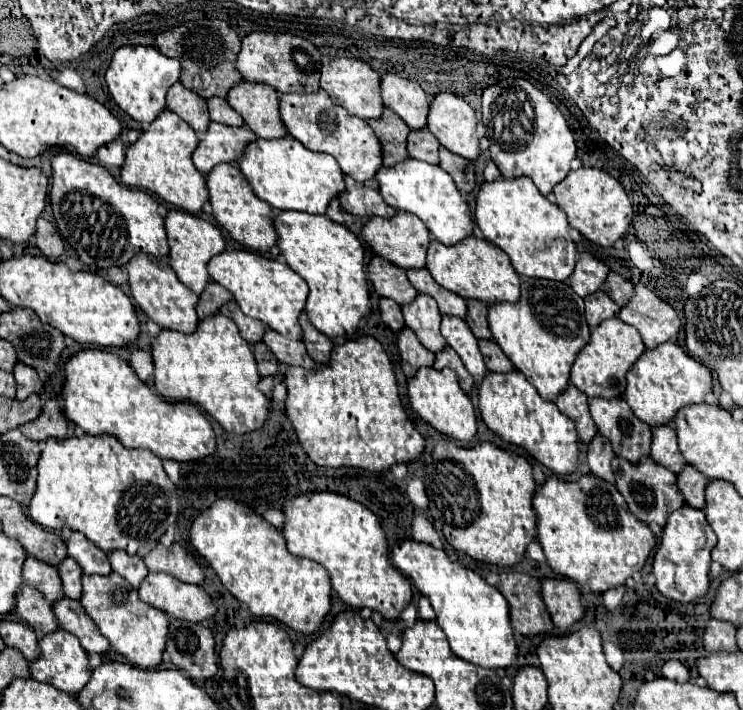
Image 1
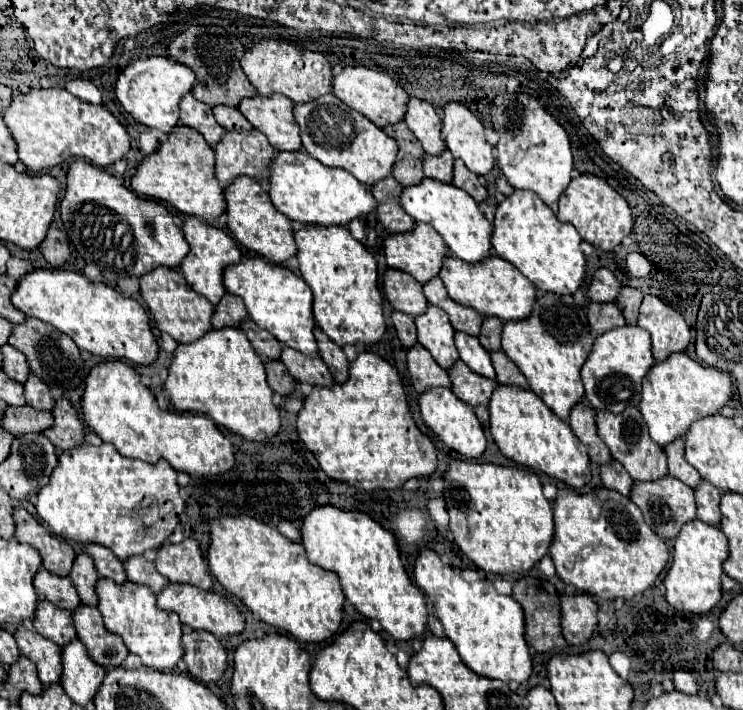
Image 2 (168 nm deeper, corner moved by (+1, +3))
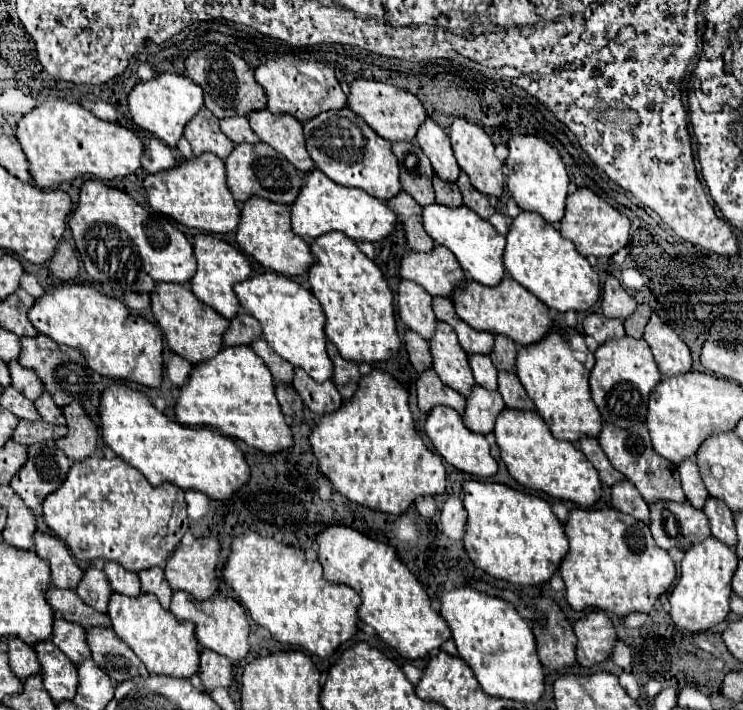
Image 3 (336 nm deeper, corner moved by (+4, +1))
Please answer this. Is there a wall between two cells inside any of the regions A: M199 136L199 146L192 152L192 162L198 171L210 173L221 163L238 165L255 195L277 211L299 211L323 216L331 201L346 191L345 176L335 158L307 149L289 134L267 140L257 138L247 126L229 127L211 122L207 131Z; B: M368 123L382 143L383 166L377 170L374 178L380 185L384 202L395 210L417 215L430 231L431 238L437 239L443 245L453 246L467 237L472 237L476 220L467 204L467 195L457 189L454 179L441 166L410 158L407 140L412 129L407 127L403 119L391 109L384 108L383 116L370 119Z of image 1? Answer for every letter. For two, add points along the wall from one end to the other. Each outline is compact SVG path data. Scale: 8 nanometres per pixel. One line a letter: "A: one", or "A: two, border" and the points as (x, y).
A: two, border (256, 137), (243, 151), (243, 154), (237, 160), (237, 164)
B: two, border (409, 158), (406, 157), (393, 166), (383, 166)

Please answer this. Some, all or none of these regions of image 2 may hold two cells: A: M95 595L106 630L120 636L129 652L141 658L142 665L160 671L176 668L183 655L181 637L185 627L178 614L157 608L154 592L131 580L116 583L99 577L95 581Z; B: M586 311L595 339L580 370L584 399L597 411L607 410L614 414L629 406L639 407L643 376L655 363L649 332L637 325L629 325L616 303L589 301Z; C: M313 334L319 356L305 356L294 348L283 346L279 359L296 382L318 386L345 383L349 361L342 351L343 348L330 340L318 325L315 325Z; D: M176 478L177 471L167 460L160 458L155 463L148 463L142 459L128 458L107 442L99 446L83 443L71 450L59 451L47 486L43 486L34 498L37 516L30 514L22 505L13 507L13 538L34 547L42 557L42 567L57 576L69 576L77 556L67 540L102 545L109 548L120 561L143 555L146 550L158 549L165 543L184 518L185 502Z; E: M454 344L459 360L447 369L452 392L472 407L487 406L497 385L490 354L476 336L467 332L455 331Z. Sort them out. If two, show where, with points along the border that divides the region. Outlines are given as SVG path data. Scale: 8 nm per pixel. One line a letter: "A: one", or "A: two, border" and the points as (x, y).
A: one
B: two, border (626, 324), (610, 329), (594, 335)
C: two, border (319, 356), (327, 369), (334, 382)
D: two, border (35, 516), (53, 533), (67, 539)
E: two, border (459, 359), (472, 371), (484, 377), (494, 379)

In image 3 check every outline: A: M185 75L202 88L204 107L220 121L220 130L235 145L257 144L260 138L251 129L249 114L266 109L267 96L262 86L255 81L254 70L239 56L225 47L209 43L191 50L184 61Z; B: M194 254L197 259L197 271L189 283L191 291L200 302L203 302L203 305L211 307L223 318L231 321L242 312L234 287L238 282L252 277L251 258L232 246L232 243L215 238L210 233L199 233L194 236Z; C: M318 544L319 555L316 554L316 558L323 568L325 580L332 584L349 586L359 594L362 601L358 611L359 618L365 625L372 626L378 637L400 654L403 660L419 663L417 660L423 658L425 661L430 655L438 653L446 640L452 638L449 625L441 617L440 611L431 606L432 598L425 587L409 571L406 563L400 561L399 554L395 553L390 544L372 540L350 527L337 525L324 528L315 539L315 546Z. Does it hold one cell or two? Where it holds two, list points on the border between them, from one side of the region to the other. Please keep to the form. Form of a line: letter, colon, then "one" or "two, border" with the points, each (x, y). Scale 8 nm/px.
A: two, border (247, 117), (238, 115), (224, 117), (219, 120)
B: one
C: one

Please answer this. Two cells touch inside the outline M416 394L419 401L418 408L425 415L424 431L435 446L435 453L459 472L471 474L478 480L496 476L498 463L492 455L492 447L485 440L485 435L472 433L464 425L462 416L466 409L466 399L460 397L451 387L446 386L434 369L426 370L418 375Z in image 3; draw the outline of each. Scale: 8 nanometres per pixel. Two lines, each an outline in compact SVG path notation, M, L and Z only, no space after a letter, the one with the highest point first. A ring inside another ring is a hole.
M434 369L426 370L418 375L416 380L416 394L419 401L419 410L425 417L435 409L435 406L448 406L460 416L464 416L466 399L460 397L455 390L446 386L439 379Z
M435 406L431 413L425 417L424 431L429 440L435 446L435 453L441 459L465 474L481 480L483 478L496 476L498 473L498 463L492 455L492 447L485 440L484 434L472 433L465 427L462 416L448 406Z

